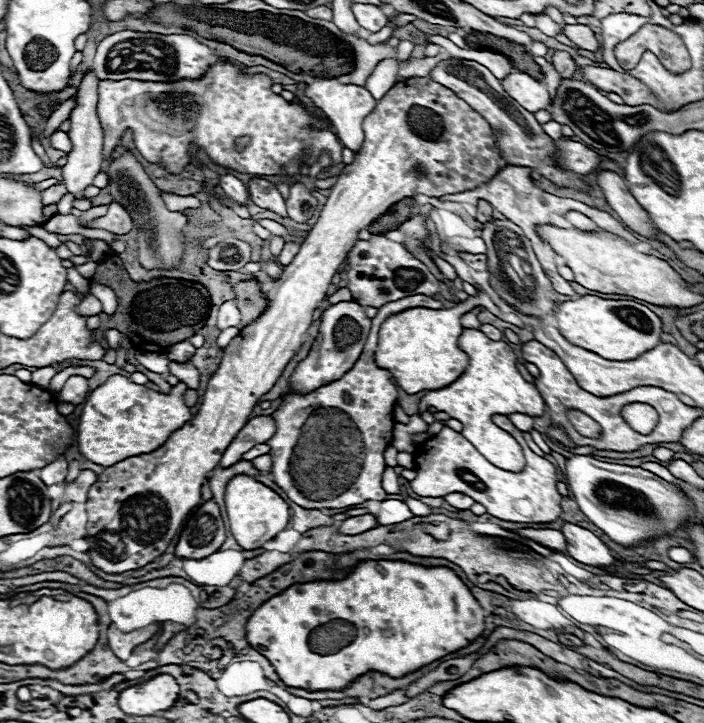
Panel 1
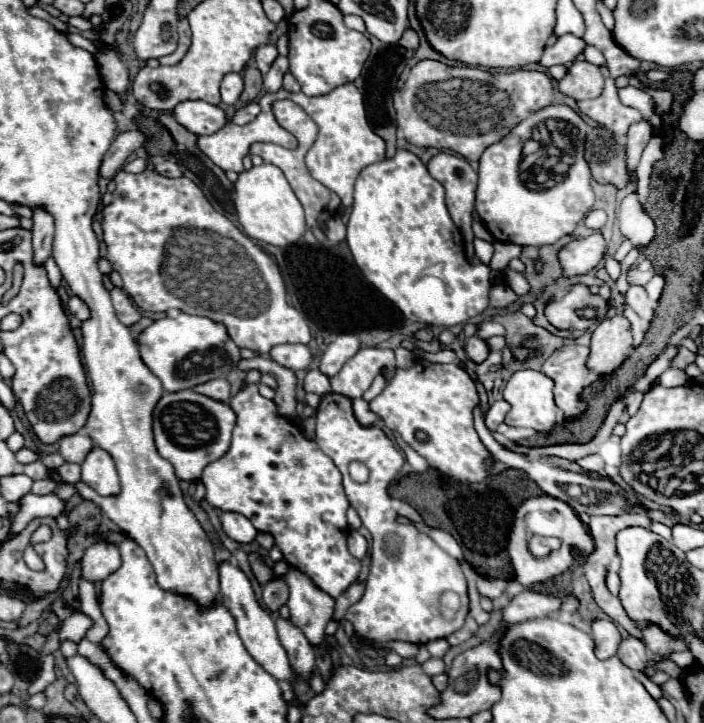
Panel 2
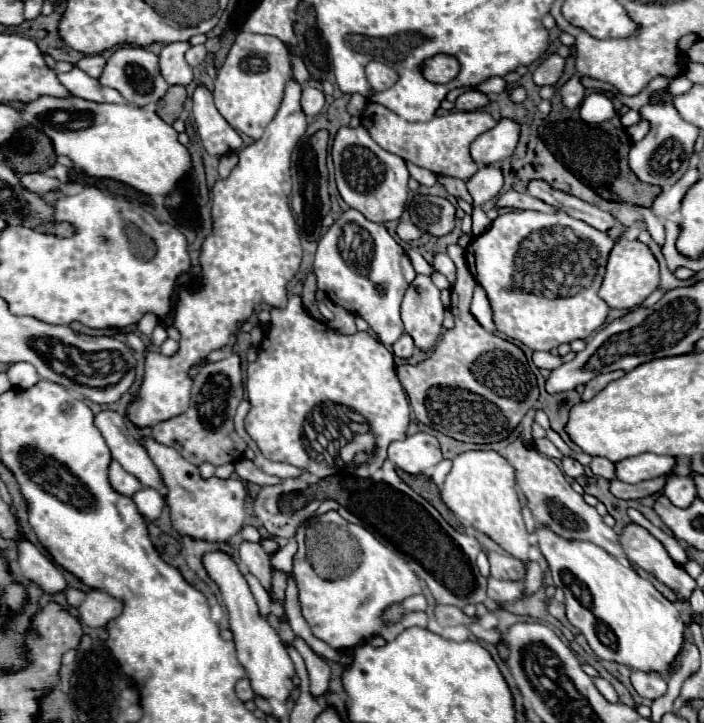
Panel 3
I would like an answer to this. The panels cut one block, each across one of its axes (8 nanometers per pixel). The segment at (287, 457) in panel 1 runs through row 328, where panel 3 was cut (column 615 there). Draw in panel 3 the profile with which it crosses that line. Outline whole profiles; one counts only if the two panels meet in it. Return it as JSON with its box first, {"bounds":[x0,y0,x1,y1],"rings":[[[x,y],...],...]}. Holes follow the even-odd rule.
{"bounds":[582,370,624,400],"rings":[[[614,370],[614,372],[610,372],[610,374],[598,374],[598,376],[594,376],[594,378],[586,384],[586,388],[584,388],[584,392],[582,392],[582,398],[584,398],[584,400],[594,398],[608,382],[612,382],[612,380],[616,380],[616,378],[622,378],[622,376],[624,376],[622,370]]]}

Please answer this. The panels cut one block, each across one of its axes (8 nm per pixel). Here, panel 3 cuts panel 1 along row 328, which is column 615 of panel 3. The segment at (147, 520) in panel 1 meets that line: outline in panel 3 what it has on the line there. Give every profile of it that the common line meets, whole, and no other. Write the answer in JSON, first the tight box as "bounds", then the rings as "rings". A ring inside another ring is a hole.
{"bounds":[600,240,660,310],"rings":[[[618,240],[614,242],[610,254],[608,254],[608,264],[606,264],[606,274],[604,282],[600,288],[600,298],[610,306],[618,310],[630,310],[640,306],[660,284],[660,272],[658,272],[658,260],[650,252],[646,244],[640,240]]]}

